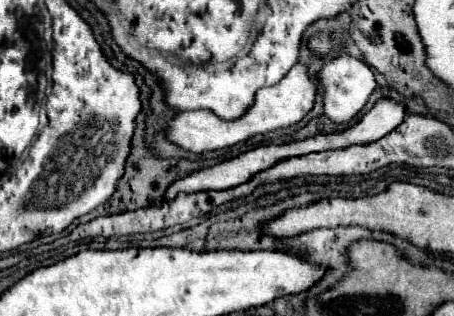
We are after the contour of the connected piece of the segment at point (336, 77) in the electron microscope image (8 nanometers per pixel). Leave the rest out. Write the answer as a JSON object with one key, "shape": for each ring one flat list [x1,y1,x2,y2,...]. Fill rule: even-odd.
{"shape":[[342,55,328,61,320,71,320,81,324,87,324,113,332,123,338,123,338,125,352,121,362,111,370,93,376,87,372,69,364,61,350,55]]}

